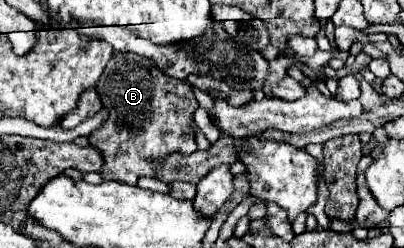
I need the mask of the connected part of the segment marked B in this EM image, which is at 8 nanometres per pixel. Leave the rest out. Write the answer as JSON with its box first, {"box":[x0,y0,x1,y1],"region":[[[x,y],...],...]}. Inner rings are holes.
{"box":[89,53,199,185],"region":[[[115,53],[109,59],[109,63],[97,83],[97,91],[101,95],[103,107],[109,109],[109,119],[95,133],[89,135],[89,141],[93,147],[101,149],[101,153],[105,155],[105,167],[101,169],[103,181],[119,181],[119,183],[135,185],[139,177],[155,177],[155,169],[151,167],[149,159],[159,161],[161,157],[165,157],[173,151],[181,151],[183,155],[197,151],[191,123],[193,123],[193,113],[199,103],[197,103],[191,87],[185,81],[163,75],[153,65],[153,61],[149,61],[141,55],[135,55],[135,53]]]}

